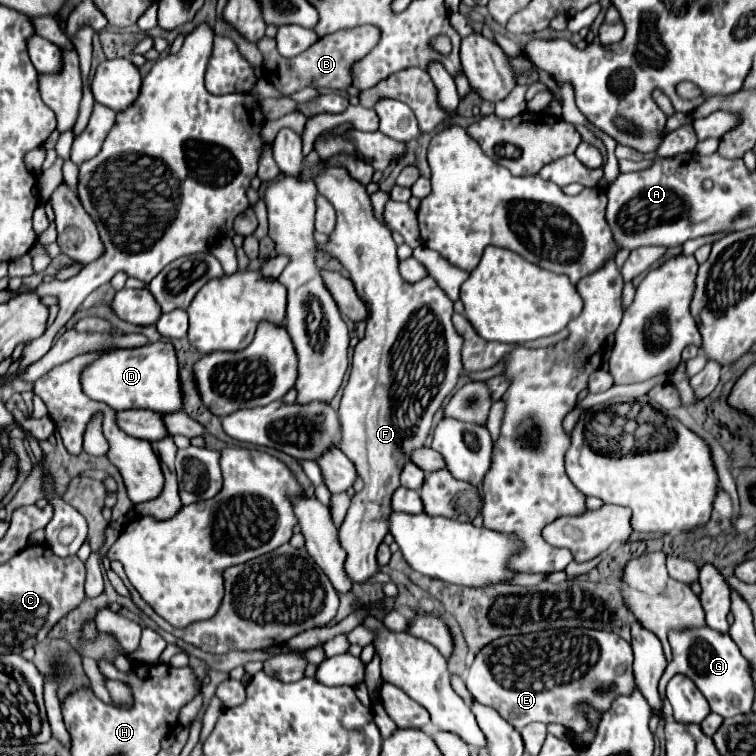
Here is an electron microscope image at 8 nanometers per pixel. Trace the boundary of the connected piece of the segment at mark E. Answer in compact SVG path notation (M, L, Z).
M588 628L504 636L480 650L468 668L466 686L480 704L500 712L516 730L532 722L542 722L560 724L582 734L592 724L578 706L590 706L604 714L618 696L634 692L632 646L614 632Z

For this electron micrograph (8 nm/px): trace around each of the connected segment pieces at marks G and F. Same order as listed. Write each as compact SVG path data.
M708 626L682 628L682 630L670 630L668 642L672 648L672 662L666 666L660 678L660 694L672 676L684 674L706 696L712 712L720 714L722 718L750 712L754 700L754 682L750 678L748 660L740 656L740 650L736 648L736 644L732 644L732 638L728 634L716 632Z
M322 162L314 170L304 168L304 180L314 178L318 186L318 194L328 198L336 208L336 228L328 236L326 244L318 244L316 250L330 254L336 258L348 272L350 280L356 288L360 300L364 300L368 308L366 318L366 334L354 348L352 372L348 386L344 388L340 402L340 444L338 448L350 458L358 476L364 480L364 488L352 496L352 504L344 518L344 526L340 526L340 546L346 550L344 572L352 580L352 584L364 584L368 578L378 574L376 550L388 532L386 518L392 512L390 498L392 492L400 486L400 468L410 462L412 448L424 446L424 440L432 426L432 416L440 408L446 394L452 392L460 374L464 372L460 350L462 338L454 330L452 318L452 300L444 294L438 282L428 275L420 282L406 282L398 272L396 244L392 240L390 230L384 228L374 218L370 196L366 188L350 178L344 168L326 168Z

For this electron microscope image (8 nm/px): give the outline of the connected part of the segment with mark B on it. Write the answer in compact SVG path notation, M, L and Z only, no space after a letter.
M360 26L354 30L336 32L330 36L324 36L316 44L312 44L304 54L298 54L296 58L282 58L276 52L276 40L262 38L258 42L260 52L264 54L264 74L266 78L284 94L290 96L306 86L312 88L332 88L332 90L346 90L352 86L352 64L370 52L372 46L376 46L376 40L380 38L378 30L372 26Z

